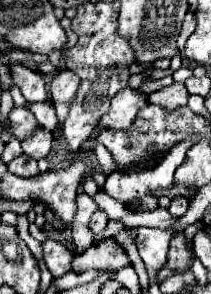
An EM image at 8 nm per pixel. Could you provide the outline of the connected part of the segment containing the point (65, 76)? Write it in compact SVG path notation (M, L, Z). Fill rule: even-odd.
M61 69L51 81L51 97L53 97L53 105L57 109L60 131L62 131L63 121L69 113L69 105L75 97L79 85L81 85L79 77L75 73L71 73L69 69Z

